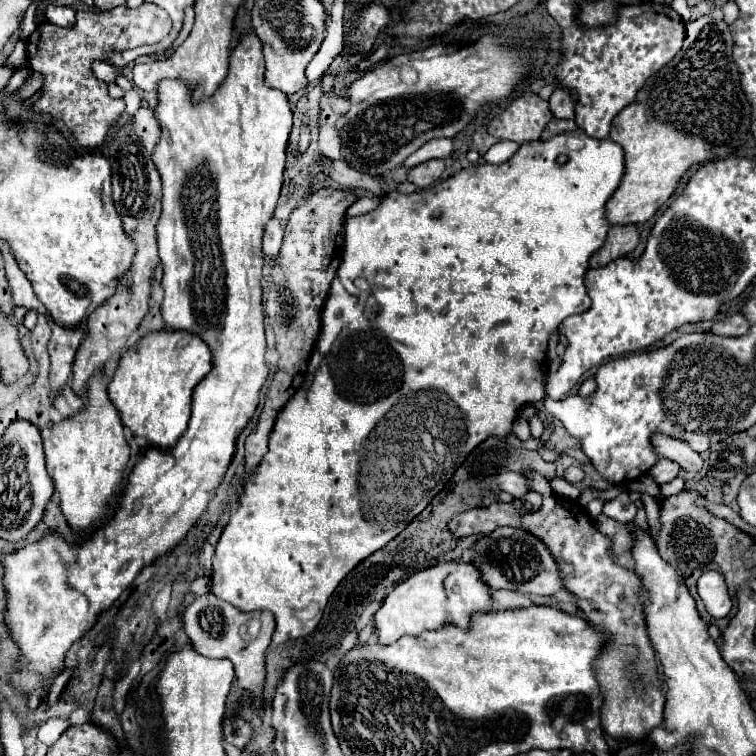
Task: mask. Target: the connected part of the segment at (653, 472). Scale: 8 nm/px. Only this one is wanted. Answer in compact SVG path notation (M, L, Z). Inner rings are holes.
M659 460L649 472L647 476L651 476L657 484L665 484L665 482L671 482L677 474L679 474L679 464L677 462L669 462L669 460Z

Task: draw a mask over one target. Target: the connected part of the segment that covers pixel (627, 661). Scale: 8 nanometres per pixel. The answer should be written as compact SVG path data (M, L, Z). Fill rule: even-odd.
M525 470L525 480L529 490L541 494L543 498L543 504L535 514L521 516L515 504L493 502L487 508L471 508L469 512L455 514L447 528L457 538L489 534L499 526L525 528L525 532L531 532L547 546L551 556L557 560L565 590L577 598L577 608L585 614L585 620L595 628L601 628L607 636L605 650L593 662L593 672L603 694L601 726L615 740L641 740L649 734L649 728L661 724L661 712L665 706L663 682L655 662L655 650L651 648L647 636L643 606L639 602L641 582L633 570L625 570L613 564L609 540L595 530L579 502L555 496L547 478L533 470Z

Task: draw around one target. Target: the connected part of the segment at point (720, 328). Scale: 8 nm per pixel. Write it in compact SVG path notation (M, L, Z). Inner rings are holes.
M731 314L729 318L723 318L711 326L711 332L721 336L741 336L747 330L749 330L749 322L741 314Z

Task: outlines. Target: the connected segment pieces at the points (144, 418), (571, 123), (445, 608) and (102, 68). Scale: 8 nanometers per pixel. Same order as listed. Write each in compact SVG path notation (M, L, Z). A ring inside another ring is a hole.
M159 330L145 334L123 358L109 382L109 400L135 436L145 436L159 448L173 446L185 432L191 416L193 388L213 368L211 350L187 330Z
M553 118L549 124L547 124L547 128L543 130L543 140L549 140L549 138L553 138L553 136L557 136L557 134L561 134L561 132L573 132L577 128L577 124L575 124L575 120L557 120L557 118Z
M435 564L431 568L417 568L407 574L407 580L395 586L395 590L385 598L381 610L375 614L375 630L379 644L393 644L403 634L417 636L421 630L435 630L439 624L455 622L461 628L469 626L469 618L473 612L491 610L489 588L481 584L477 568L471 564ZM449 576L449 588L447 588Z
M95 60L93 62L93 74L103 82L115 82L119 70L113 64L105 62L105 60Z

